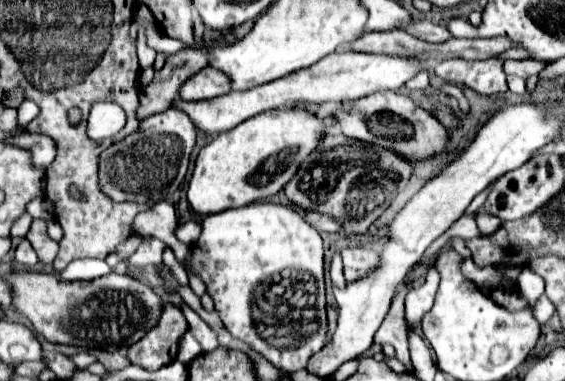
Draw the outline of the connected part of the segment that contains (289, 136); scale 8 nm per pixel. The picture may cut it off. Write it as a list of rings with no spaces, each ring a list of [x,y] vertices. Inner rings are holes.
[[[285,108],[257,114],[233,130],[221,132],[197,156],[187,190],[191,208],[197,214],[209,216],[227,208],[239,208],[249,202],[275,196],[297,172],[303,158],[313,152],[321,128],[323,122],[313,114],[297,108]]]

